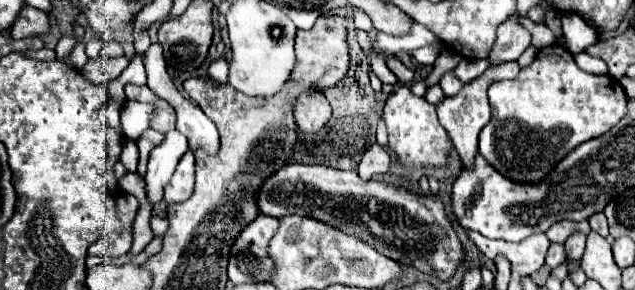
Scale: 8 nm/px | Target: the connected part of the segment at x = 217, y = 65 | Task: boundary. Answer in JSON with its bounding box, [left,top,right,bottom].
[207,58,229,82]

